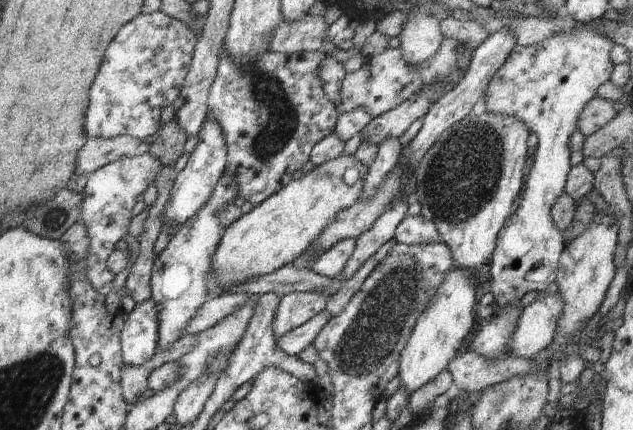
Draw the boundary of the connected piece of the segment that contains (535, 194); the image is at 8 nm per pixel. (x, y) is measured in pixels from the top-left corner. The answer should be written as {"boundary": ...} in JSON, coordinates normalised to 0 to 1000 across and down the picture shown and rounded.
{"boundary":[[[915,56],[902,81],[878,81],[855,93],[836,109],[812,105],[795,151],[780,170],[768,202],[765,242],[768,260],[787,270],[815,272],[834,295],[839,309],[852,321],[848,353],[825,451],[825,467],[814,493],[799,509],[799,521],[785,549],[785,574],[777,593],[774,653],[765,672],[780,686],[790,723],[814,700],[821,700],[834,679],[863,681],[866,665],[878,651],[883,600],[893,579],[886,535],[872,516],[870,484],[878,463],[893,447],[893,428],[900,393],[900,319],[912,298],[912,279],[930,233],[942,223],[942,209],[957,186],[964,186],[972,151],[964,140],[964,114],[970,102],[961,86],[943,74],[943,60]]]}

